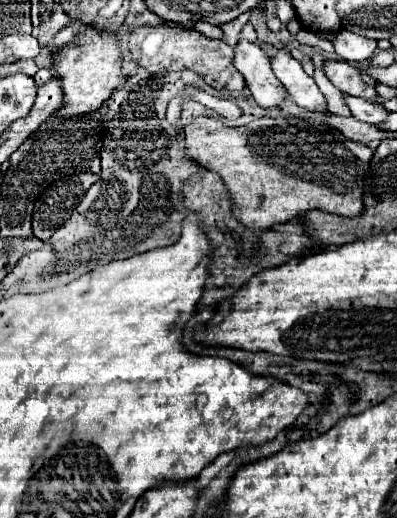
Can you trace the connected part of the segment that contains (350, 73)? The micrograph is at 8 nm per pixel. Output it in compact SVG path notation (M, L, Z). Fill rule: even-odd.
M327 60L323 64L323 72L329 78L329 82L341 90L343 94L349 96L359 96L365 100L373 100L377 98L377 92L373 86L367 86L365 82L361 82L361 74L359 68L351 66L345 60Z

